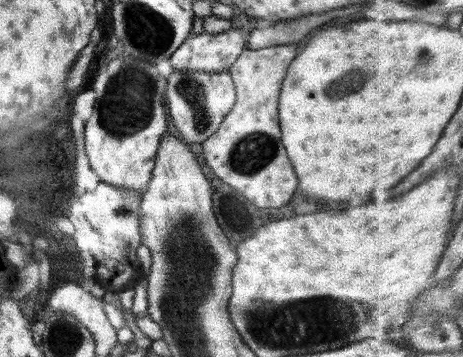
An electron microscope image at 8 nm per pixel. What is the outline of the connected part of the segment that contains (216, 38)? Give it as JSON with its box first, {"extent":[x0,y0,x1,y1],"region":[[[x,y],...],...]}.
{"extent":[169,28,245,73],"region":[[[230,28],[217,34],[191,34],[169,57],[174,71],[194,70],[206,73],[228,71],[245,50],[240,30]]]}

